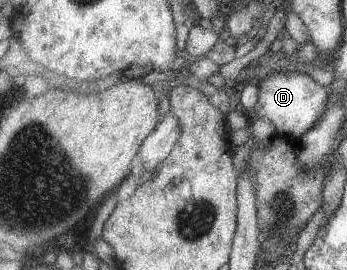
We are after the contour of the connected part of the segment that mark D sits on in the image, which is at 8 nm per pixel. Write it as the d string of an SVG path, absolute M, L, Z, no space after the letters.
M273 72L259 82L259 85L261 92L253 110L254 115L257 118L269 118L277 127L279 135L288 136L294 141L309 132L311 128L315 128L329 110L329 89L305 73Z

